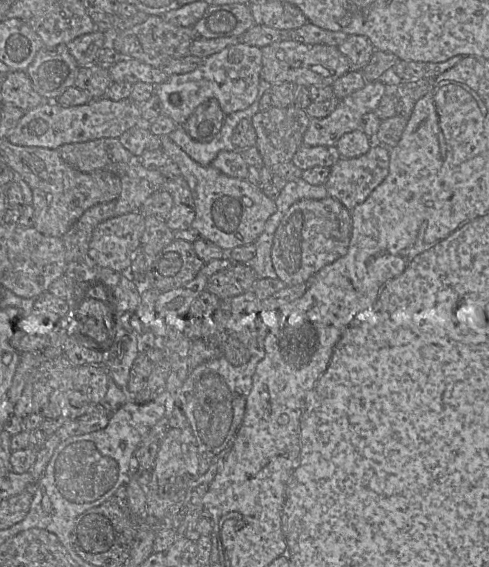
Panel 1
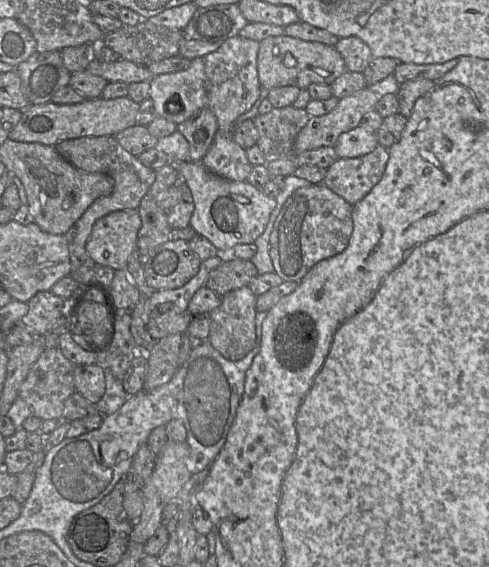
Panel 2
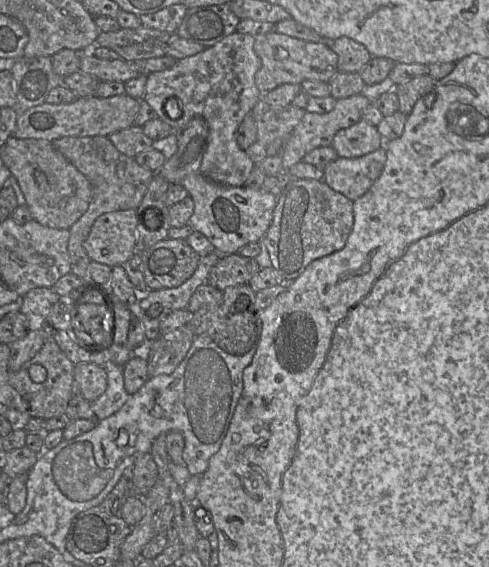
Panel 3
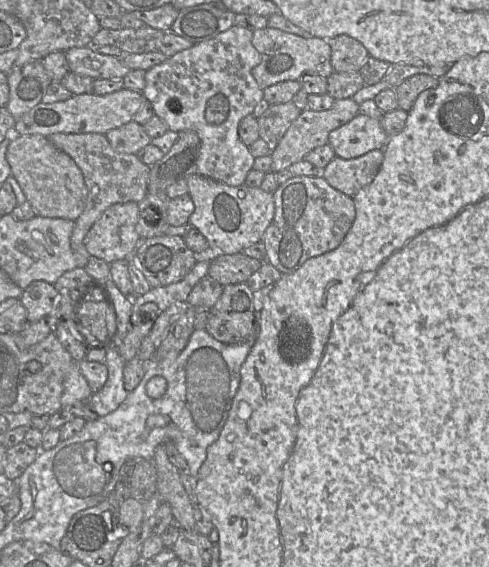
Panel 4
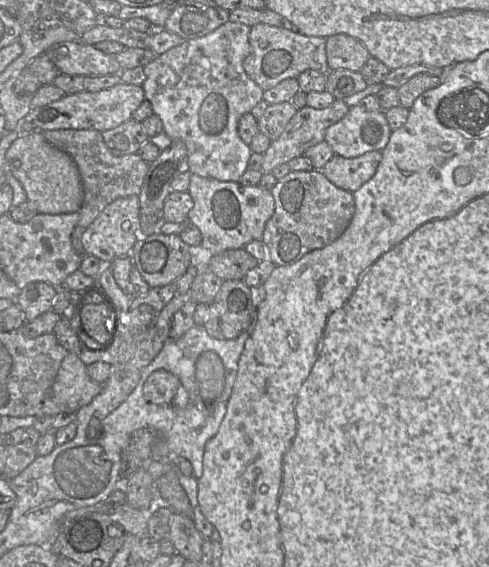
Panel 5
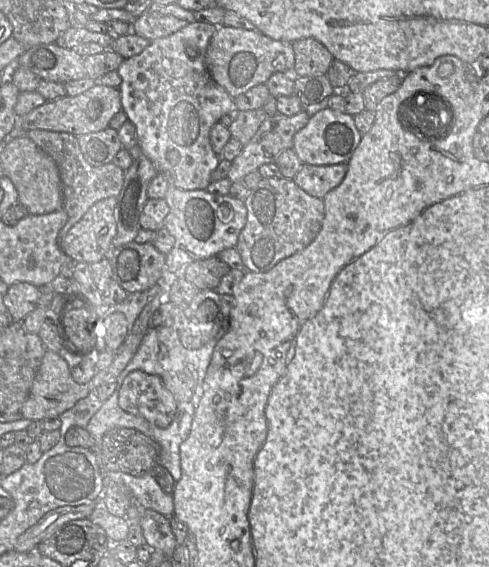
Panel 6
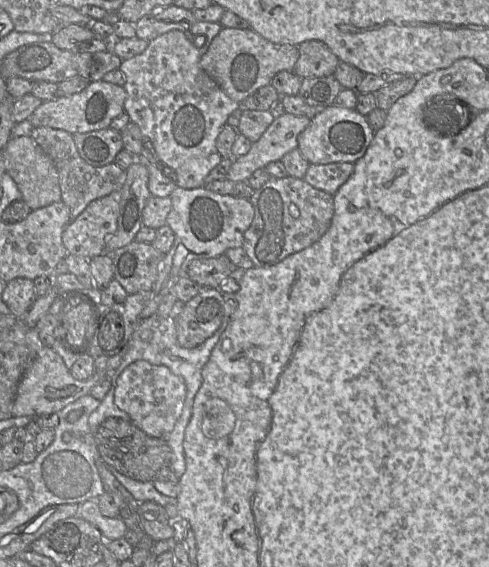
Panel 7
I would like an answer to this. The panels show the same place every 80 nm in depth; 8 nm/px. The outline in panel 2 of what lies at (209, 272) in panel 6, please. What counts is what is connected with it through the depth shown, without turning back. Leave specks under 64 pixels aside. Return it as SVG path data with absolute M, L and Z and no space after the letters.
M225 255L221 264L208 276L206 286L223 296L249 283L258 275L254 263L248 259L238 259Z

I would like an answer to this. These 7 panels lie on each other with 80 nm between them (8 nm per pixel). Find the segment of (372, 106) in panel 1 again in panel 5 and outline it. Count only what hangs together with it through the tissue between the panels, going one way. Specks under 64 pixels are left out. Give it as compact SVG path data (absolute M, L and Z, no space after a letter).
M335 100L330 106L324 109L305 106L297 110L283 133L276 140L271 141L269 150L262 163L263 174L272 174L275 167L288 163L296 157L303 156L307 149L325 141L327 128L340 121L348 113L349 109L350 107L343 100Z

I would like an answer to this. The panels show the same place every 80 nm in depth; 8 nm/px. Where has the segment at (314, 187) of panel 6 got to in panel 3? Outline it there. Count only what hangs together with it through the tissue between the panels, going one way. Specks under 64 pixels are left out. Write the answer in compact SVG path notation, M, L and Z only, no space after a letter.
M385 146L358 158L341 158L324 169L324 182L351 201L364 195L383 171Z

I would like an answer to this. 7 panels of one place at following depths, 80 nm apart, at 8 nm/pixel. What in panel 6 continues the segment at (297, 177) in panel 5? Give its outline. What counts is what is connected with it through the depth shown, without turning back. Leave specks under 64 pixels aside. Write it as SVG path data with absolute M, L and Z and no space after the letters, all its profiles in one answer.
M285 177L262 178L244 202L247 222L235 248L241 255L245 271L268 271L281 260L306 248L318 236L326 215L323 198L309 194L294 179Z

